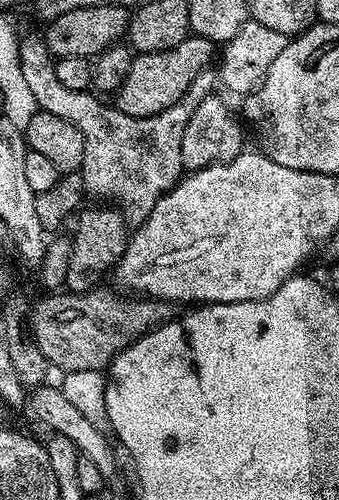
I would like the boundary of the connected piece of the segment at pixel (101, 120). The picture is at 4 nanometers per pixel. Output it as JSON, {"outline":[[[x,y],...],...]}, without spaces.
{"outline":[[[24,34],[20,36],[18,62],[22,70],[22,79],[26,81],[30,94],[34,94],[37,109],[41,112],[58,114],[58,118],[66,118],[66,122],[74,122],[74,126],[78,126],[78,131],[82,133],[84,161],[79,173],[80,177],[84,179],[85,193],[89,197],[97,196],[100,199],[97,201],[107,202],[109,205],[119,208],[129,225],[143,224],[150,214],[150,210],[154,210],[156,203],[185,175],[182,166],[182,134],[186,131],[186,122],[190,122],[190,114],[194,114],[194,110],[198,110],[198,102],[202,102],[202,98],[213,95],[215,88],[212,87],[217,87],[218,84],[217,73],[205,70],[202,74],[198,74],[198,78],[194,78],[194,82],[190,82],[184,97],[174,106],[162,110],[162,114],[154,114],[150,118],[134,118],[122,114],[114,106],[108,105],[107,108],[100,101],[103,99],[91,91],[79,92],[62,86],[56,73],[54,58],[48,52],[43,35],[26,36]]]}

